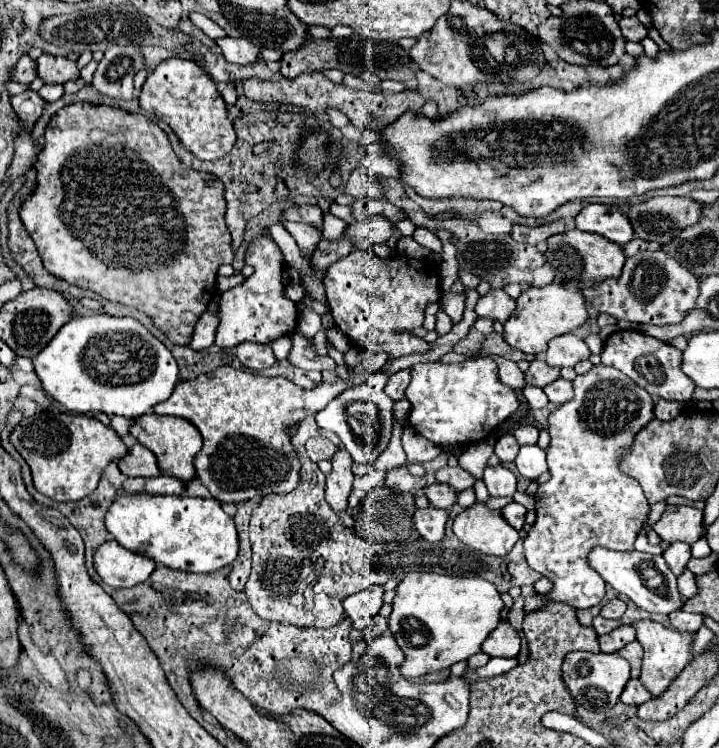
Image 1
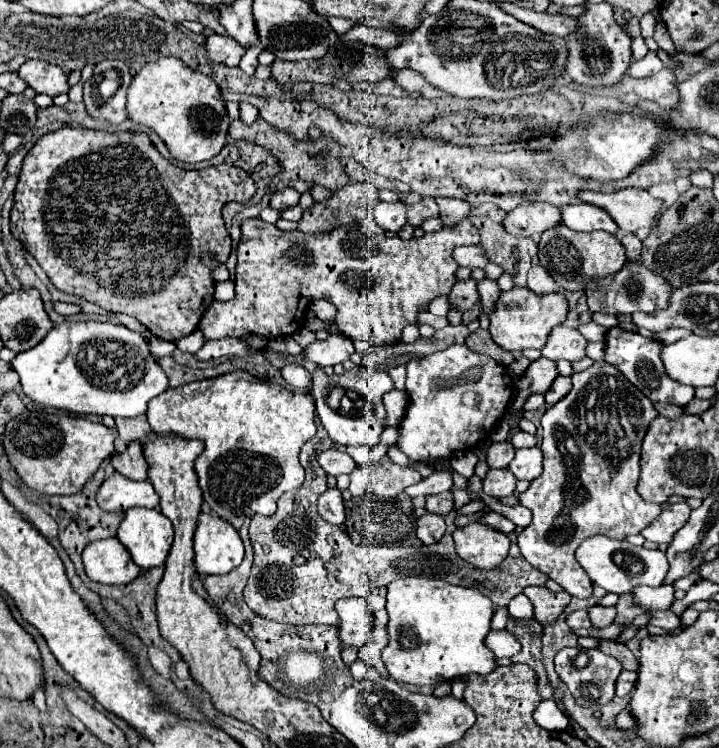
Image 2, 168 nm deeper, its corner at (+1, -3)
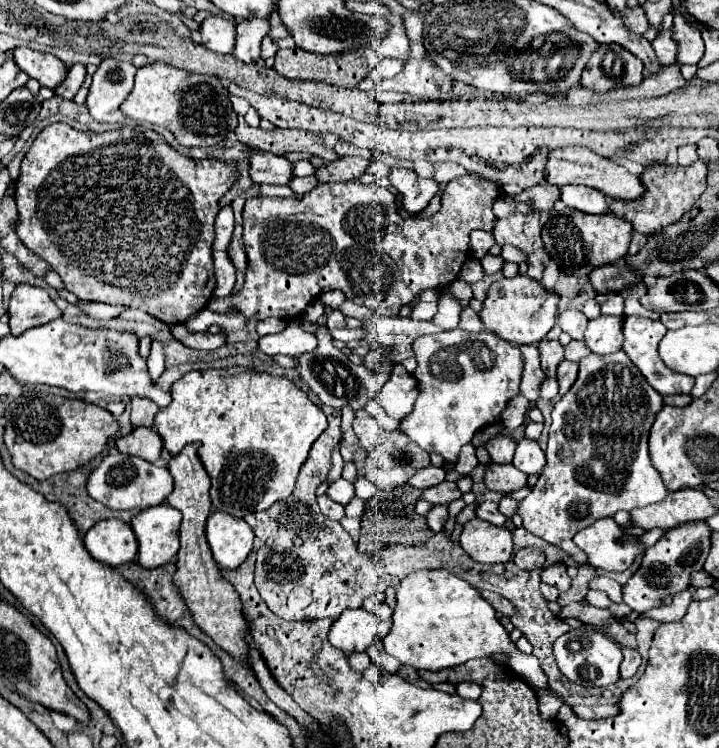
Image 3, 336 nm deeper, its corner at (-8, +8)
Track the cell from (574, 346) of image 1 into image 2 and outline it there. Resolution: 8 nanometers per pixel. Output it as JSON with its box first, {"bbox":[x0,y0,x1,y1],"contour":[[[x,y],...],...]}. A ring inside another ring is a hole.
{"bbox":[541,326,587,362],"contour":[[[557,326],[551,330],[551,336],[541,354],[553,362],[557,360],[575,362],[585,358],[585,348],[587,340],[577,330],[571,330],[567,326]]]}

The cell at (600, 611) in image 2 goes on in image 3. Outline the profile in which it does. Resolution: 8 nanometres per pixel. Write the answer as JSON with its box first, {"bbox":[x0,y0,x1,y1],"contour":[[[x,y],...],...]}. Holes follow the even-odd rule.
{"bbox":[584,591,610,609],"contour":[[[588,591],[586,597],[584,597],[584,601],[588,601],[588,603],[594,605],[594,607],[602,607],[602,609],[610,607],[610,599],[608,599],[606,593],[602,593],[602,591]]]}

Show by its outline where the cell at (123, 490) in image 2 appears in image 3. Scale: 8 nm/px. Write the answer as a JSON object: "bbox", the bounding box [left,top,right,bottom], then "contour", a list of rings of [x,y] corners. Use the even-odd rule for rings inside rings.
{"bbox":[88,453,172,509],"contour":[[[124,453],[106,455],[100,465],[88,477],[88,495],[110,509],[148,509],[164,503],[172,491],[172,477],[166,467],[144,461],[140,457],[130,457]]]}

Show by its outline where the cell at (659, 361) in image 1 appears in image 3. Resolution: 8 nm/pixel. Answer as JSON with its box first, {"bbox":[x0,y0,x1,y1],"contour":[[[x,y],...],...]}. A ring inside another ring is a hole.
{"bbox":[624,317,694,395],"contour":[[[624,317],[624,353],[632,359],[632,363],[642,371],[646,381],[660,393],[660,395],[688,395],[694,387],[694,377],[686,377],[682,373],[670,371],[662,359],[658,357],[658,341],[664,337],[666,327],[662,325],[660,319],[650,319],[650,317]]]}

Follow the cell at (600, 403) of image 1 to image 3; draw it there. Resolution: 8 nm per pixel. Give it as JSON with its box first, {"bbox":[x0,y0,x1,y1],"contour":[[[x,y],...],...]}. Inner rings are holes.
{"bbox":[518,351,668,565],"contour":[[[624,351],[584,357],[576,383],[552,409],[546,467],[530,495],[518,503],[522,525],[586,565],[586,555],[572,543],[576,531],[620,509],[646,507],[668,495],[648,457],[648,433],[660,409],[662,395],[650,387]]]}

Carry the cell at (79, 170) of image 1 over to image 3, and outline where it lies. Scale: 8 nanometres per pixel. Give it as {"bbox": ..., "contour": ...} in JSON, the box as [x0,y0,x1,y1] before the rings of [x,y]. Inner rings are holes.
{"bbox":[14,123,238,325],"contour":[[[52,123],[38,133],[30,151],[22,159],[20,177],[16,181],[16,195],[14,195],[18,205],[16,235],[32,253],[36,253],[40,259],[50,263],[50,267],[60,275],[64,287],[72,291],[78,299],[98,299],[108,305],[140,309],[164,321],[166,325],[178,325],[178,323],[184,323],[188,317],[196,315],[200,309],[204,309],[206,303],[212,299],[212,291],[216,287],[214,265],[212,265],[214,219],[220,211],[218,199],[232,187],[236,179],[238,179],[238,171],[234,165],[214,161],[214,159],[196,161],[196,159],[184,157],[178,151],[174,151],[160,133],[150,129],[114,129],[106,133],[90,133],[90,131],[76,131],[64,123]]]}

